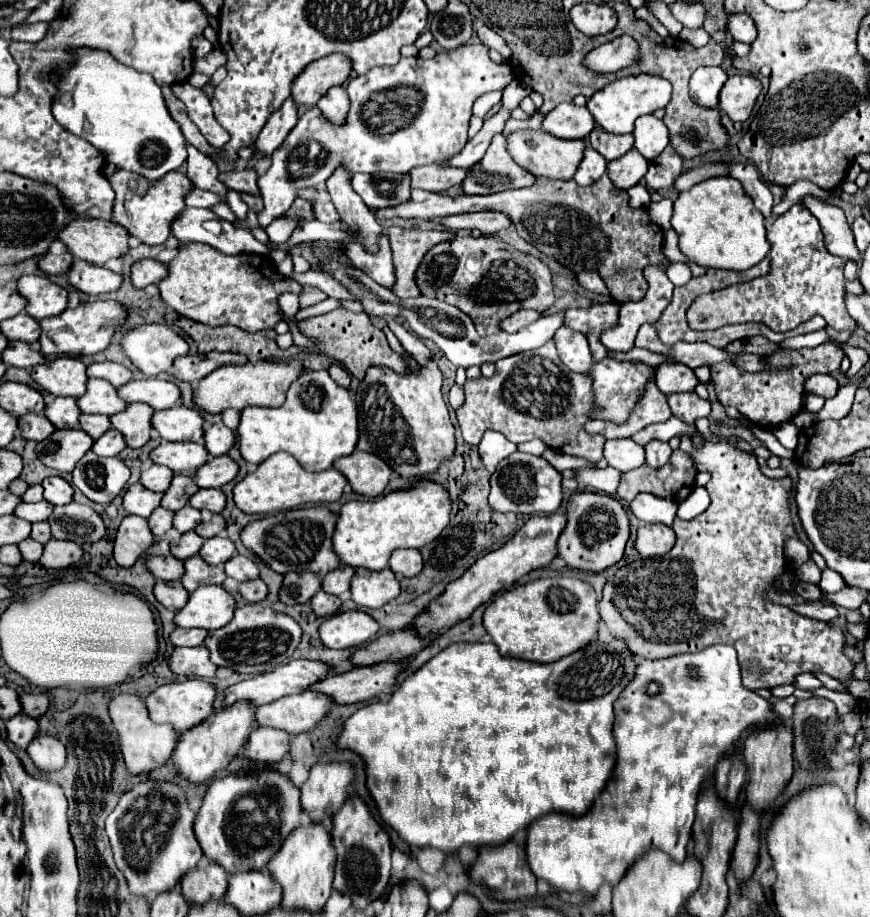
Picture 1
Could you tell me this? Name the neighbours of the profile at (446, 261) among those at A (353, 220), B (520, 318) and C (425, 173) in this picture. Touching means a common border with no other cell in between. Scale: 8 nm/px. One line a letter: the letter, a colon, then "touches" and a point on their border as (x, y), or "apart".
A: apart
B: touches (515, 312)
C: apart

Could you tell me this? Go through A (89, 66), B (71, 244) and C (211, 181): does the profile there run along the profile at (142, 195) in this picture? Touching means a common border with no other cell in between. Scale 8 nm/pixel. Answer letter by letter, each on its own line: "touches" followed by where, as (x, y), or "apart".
A: touches (145, 176)
B: touches (121, 226)
C: touches (189, 180)

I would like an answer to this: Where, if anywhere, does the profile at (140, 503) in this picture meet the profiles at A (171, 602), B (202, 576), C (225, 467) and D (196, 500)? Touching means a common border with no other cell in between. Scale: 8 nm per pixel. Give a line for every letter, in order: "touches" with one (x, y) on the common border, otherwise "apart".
A: apart
B: apart
C: apart
D: apart

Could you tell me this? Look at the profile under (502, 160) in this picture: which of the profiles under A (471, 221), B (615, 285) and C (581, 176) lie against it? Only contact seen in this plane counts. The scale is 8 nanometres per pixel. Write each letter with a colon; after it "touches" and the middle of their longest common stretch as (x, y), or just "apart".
A: apart
B: touches (501, 191)
C: apart

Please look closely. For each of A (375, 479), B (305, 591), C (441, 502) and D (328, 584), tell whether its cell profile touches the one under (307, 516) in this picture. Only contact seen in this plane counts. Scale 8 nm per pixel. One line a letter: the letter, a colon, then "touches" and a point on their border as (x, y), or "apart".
A: apart
B: touches (303, 572)
C: touches (331, 543)
D: touches (331, 570)

